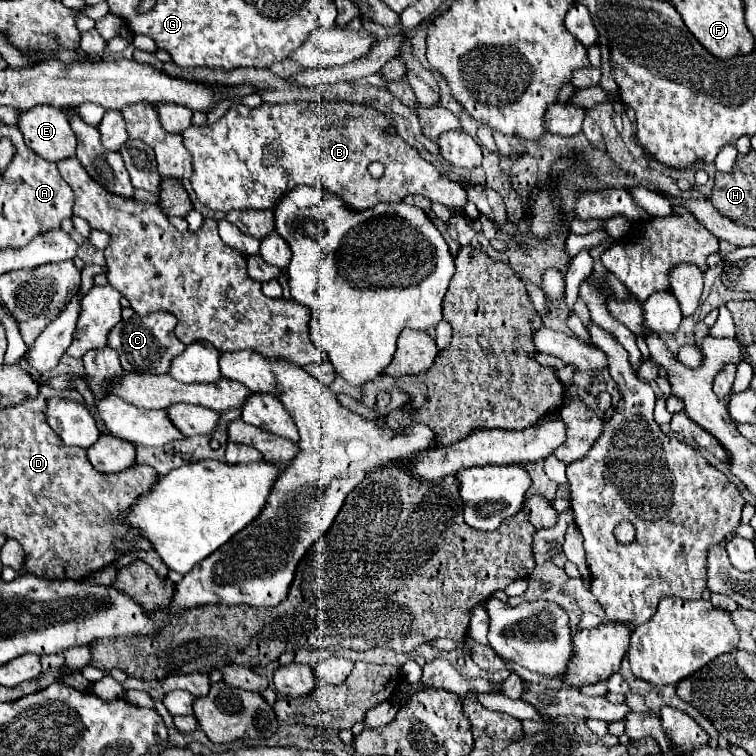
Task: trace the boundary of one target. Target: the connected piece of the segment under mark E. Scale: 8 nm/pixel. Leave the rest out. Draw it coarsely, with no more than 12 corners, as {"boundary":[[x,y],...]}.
{"boundary":[[58,108],[20,112],[18,130],[42,158],[76,154],[76,136]]}

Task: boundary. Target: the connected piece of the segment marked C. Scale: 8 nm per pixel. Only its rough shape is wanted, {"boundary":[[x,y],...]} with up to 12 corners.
{"boundary":[[176,318],[120,320],[108,334],[124,372],[166,374],[184,352]]}

